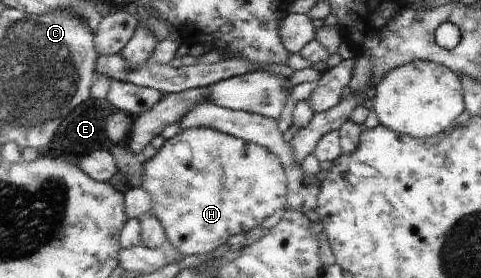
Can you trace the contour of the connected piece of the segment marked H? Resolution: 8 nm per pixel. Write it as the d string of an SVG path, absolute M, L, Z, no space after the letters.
M186 128L165 140L156 154L140 165L139 179L136 187L150 195L151 214L160 219L169 241L183 255L212 253L232 235L246 233L266 217L289 207L287 171L280 159L258 143L214 128Z

